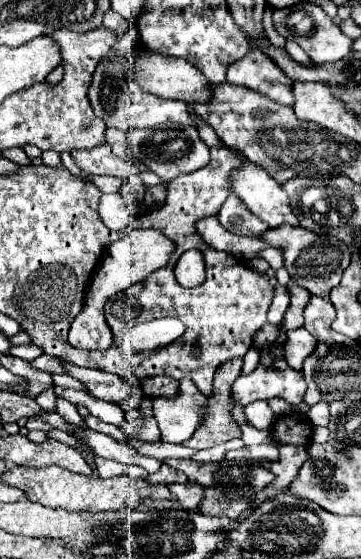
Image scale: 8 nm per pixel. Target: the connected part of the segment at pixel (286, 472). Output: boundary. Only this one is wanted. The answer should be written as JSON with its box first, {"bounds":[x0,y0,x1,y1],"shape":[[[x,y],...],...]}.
{"bounds":[253,444,307,506],"shape":[[[291,444],[279,446],[279,460],[263,464],[263,468],[271,470],[277,478],[275,478],[273,484],[269,484],[267,488],[263,488],[261,492],[255,494],[253,506],[261,504],[267,498],[273,498],[273,496],[285,492],[289,488],[291,480],[297,476],[299,468],[305,460],[307,460],[307,448],[305,446],[291,446]]]}

